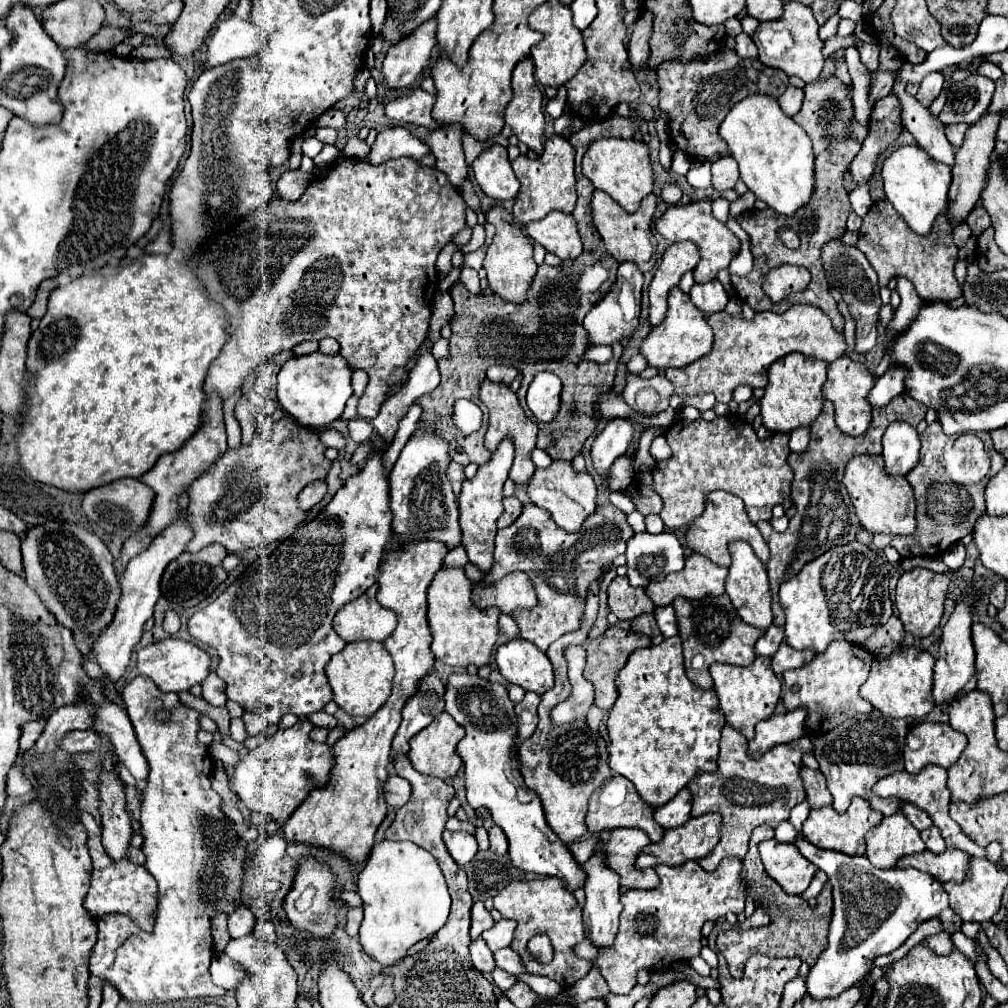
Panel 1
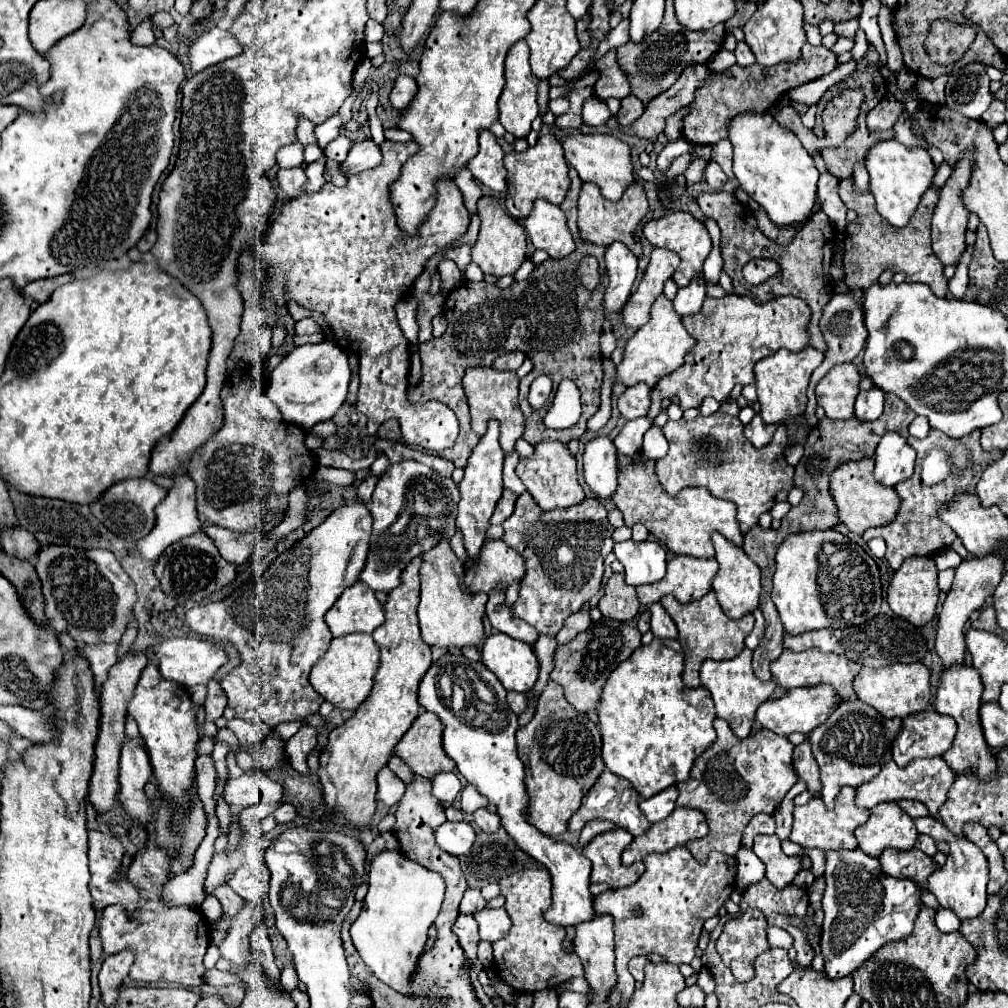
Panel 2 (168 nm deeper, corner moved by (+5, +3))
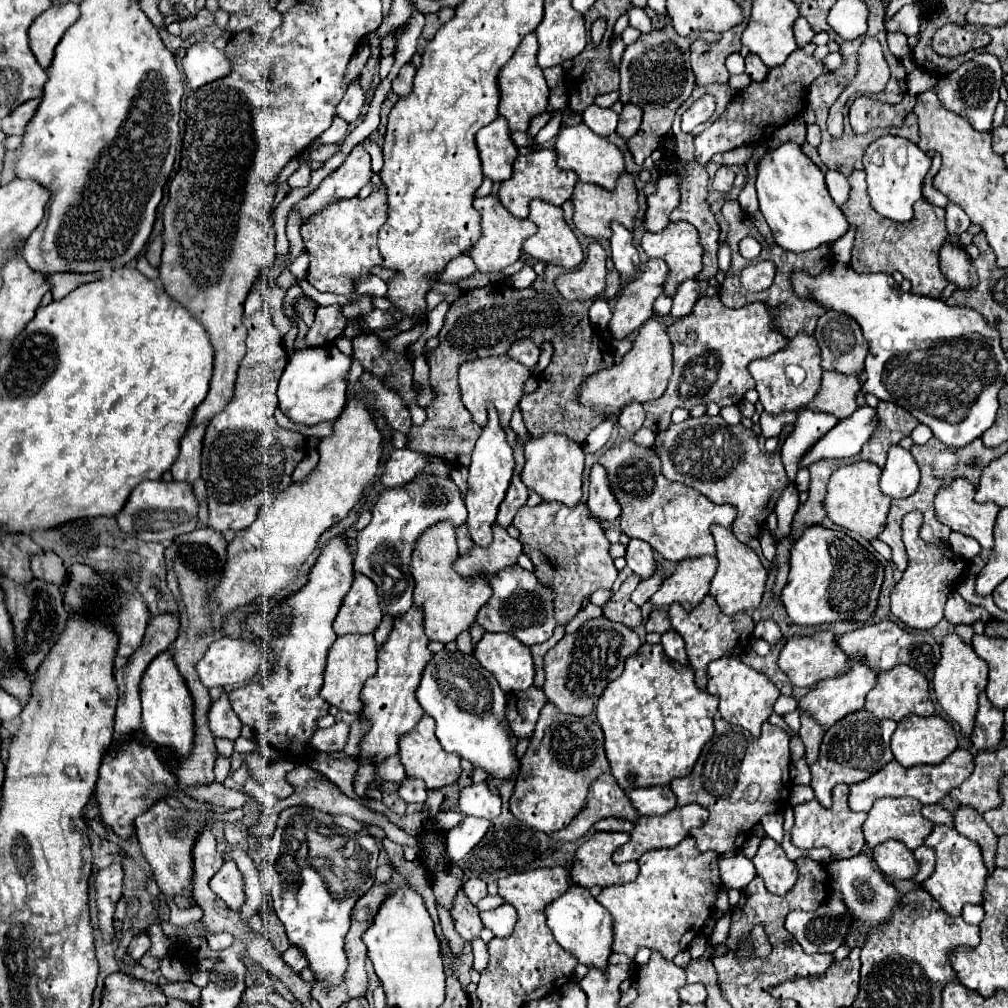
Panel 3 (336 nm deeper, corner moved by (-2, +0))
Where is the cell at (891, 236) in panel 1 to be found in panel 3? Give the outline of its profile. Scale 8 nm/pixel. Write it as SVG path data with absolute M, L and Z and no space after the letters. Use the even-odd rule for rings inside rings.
M852 172L848 176L850 180L850 198L842 204L842 212L846 214L848 222L856 228L856 238L852 246L852 262L850 266L856 272L902 272L906 280L912 284L912 294L940 298L942 290L946 288L946 278L942 278L938 256L940 248L948 238L946 226L944 226L944 210L938 206L932 206L924 198L920 198L914 204L914 218L910 222L892 222L882 218L872 206L866 192L866 174Z

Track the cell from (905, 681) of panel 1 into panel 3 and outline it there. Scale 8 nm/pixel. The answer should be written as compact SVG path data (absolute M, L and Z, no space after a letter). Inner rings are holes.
M898 664L888 672L882 672L878 676L876 686L866 696L866 710L872 712L876 718L890 718L894 722L900 722L902 718L916 714L916 716L932 716L934 704L930 700L928 680L924 674L918 674L906 664Z

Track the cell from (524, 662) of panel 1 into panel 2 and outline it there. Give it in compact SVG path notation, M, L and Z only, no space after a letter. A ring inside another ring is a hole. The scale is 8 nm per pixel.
M503 633L491 635L485 641L481 661L499 677L507 691L527 693L539 675L539 661L533 647Z

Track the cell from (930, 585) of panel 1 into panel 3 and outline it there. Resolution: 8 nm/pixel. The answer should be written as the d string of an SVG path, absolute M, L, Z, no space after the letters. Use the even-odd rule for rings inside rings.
M918 510L908 512L902 520L902 540L908 552L908 568L902 574L902 580L894 586L890 594L892 614L914 630L930 630L944 618L944 604L954 590L954 580L960 578L970 566L968 560L960 556L950 556L946 548L938 544L928 544L918 536L922 516Z

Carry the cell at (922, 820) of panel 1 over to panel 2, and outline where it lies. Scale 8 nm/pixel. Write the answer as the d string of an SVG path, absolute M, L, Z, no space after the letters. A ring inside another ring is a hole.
M919 817L915 819L915 827L919 833L927 833L933 839L937 839L939 843L939 851L947 853L951 859L947 859L947 863L929 877L927 881L927 889L939 899L939 903L945 909L955 911L955 915L959 919L971 919L977 917L985 905L987 905L987 883L989 883L989 867L987 867L987 857L979 851L979 847L975 847L969 839L959 839L955 835L951 835L941 821L937 821L935 817Z

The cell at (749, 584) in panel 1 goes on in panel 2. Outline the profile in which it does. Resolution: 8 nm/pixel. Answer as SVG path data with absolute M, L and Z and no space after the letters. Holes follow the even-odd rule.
M713 533L711 541L715 545L715 559L719 557L719 571L713 579L713 591L717 593L721 609L731 619L741 619L747 613L753 613L759 607L759 593L761 593L761 575L759 567L745 555L745 551L725 539L721 533Z

